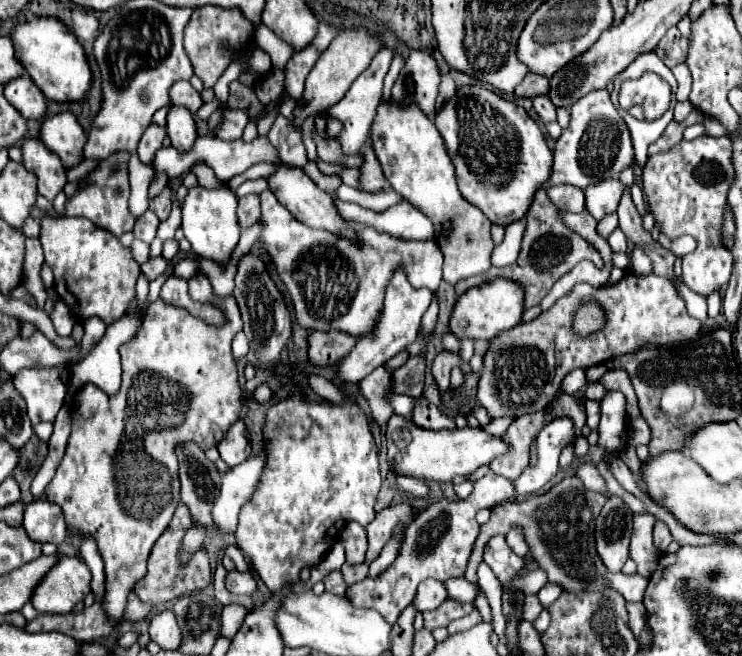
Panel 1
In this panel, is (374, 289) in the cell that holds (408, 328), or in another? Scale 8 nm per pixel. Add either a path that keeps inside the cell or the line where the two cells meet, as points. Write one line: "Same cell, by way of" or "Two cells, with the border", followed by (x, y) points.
Two cells, with the border (357, 337), (374, 333), (375, 325), (378, 323), (383, 308), (387, 285), (397, 271), (402, 271), (408, 277), (412, 286), (428, 288), (433, 293)

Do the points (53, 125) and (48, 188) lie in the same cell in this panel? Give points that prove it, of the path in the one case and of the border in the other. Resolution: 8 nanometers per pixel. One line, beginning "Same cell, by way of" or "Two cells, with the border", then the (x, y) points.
Two cells, with the border (38, 135), (45, 144), (45, 147), (55, 152), (67, 169)

